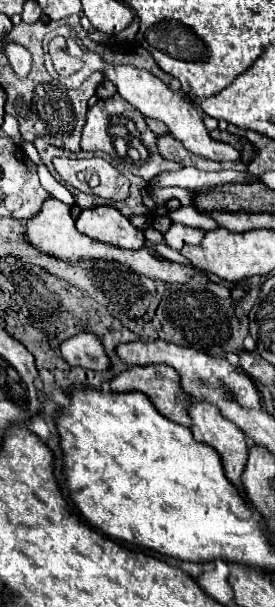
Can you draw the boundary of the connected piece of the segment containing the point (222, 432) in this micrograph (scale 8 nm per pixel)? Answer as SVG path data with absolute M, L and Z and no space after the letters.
M192 400L190 404L190 420L192 420L192 434L198 442L206 442L210 444L212 448L216 448L216 452L222 456L222 464L224 464L224 472L226 476L234 482L234 484L240 484L242 488L242 482L240 482L240 474L246 466L246 456L248 456L248 442L246 442L246 436L240 432L240 428L236 428L232 422L228 422L226 418L222 418L220 410L216 406L212 406L210 402L196 402Z

